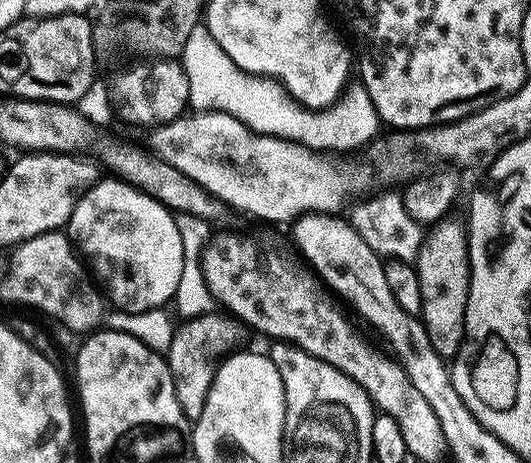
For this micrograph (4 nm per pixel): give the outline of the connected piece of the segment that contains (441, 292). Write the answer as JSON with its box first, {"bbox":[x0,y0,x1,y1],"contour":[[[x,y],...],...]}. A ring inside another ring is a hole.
{"bbox":[413,217,471,360],"contour":[[[444,217],[438,223],[430,224],[423,236],[419,256],[413,260],[419,274],[421,305],[420,312],[425,333],[433,341],[433,349],[443,360],[454,360],[463,341],[465,329],[465,309],[469,301],[471,284],[471,258],[467,252],[467,229],[462,222]]]}

